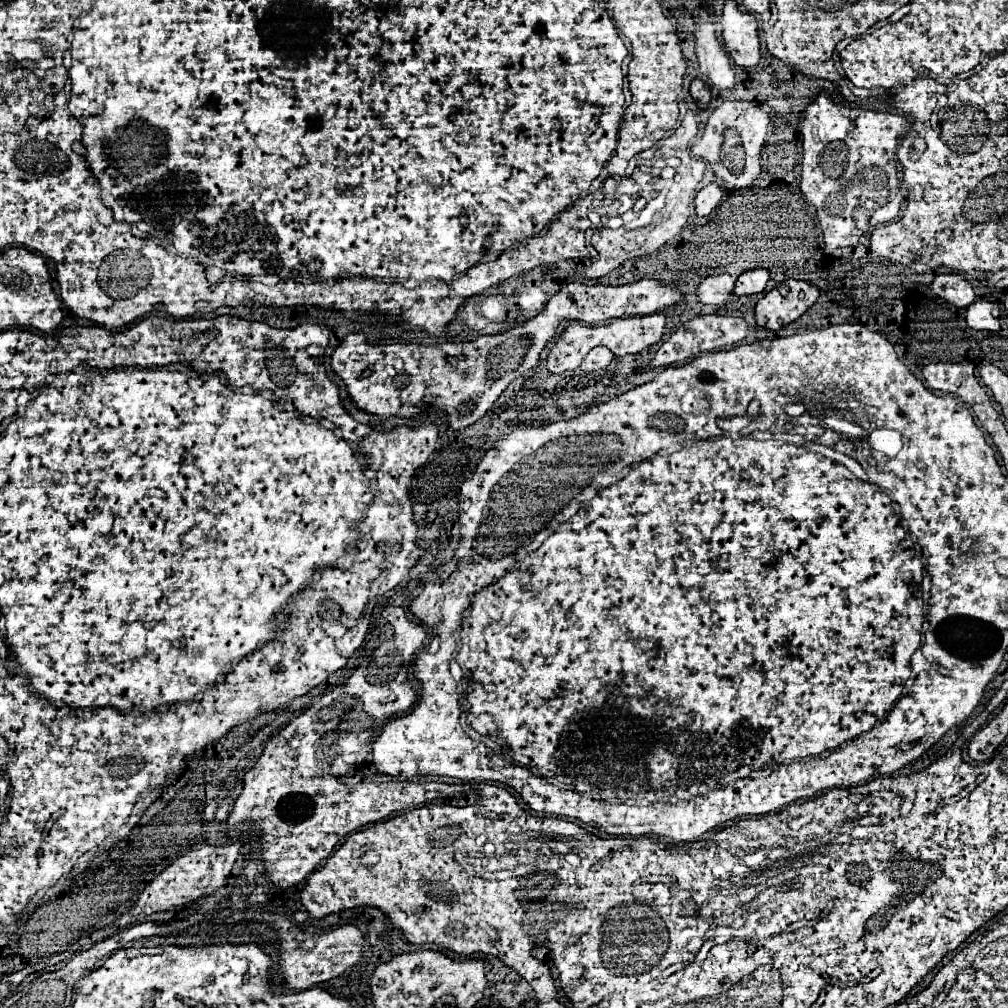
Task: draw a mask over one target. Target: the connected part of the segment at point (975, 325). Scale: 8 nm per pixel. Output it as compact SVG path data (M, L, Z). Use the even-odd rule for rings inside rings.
M975 300L967 308L967 324L973 330L987 330L987 332L997 332L1001 328L1001 306L997 302L985 302L985 300Z

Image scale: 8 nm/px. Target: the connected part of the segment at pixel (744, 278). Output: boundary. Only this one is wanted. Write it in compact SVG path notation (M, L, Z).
M757 268L757 270L749 270L749 272L743 272L737 282L735 282L735 294L737 296L751 296L751 294L759 294L765 290L765 284L769 280L769 272L763 270L763 268Z

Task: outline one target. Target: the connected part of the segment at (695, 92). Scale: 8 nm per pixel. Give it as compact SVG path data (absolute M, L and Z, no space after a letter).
M693 80L691 82L691 98L695 100L695 104L701 108L701 110L705 110L705 108L709 108L709 104L711 104L711 86L707 84L707 82L703 82L703 80Z

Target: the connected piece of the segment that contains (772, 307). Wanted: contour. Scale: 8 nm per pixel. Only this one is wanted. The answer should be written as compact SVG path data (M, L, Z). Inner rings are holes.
M785 280L767 292L755 306L755 322L759 328L781 330L805 314L819 298L819 290L801 280Z

